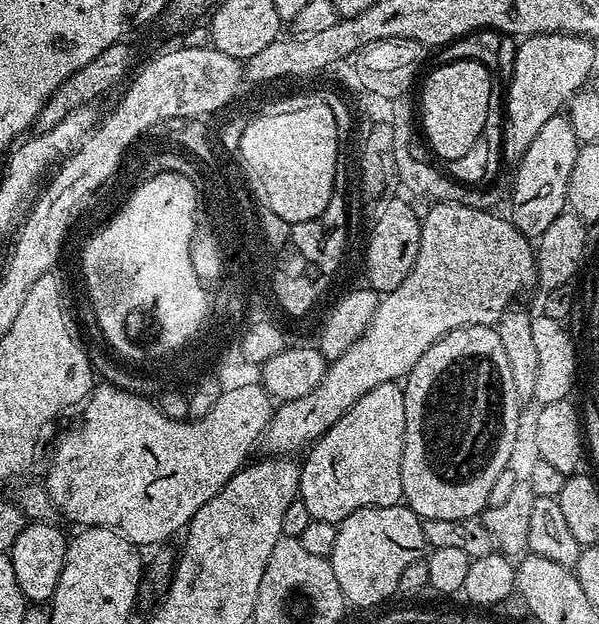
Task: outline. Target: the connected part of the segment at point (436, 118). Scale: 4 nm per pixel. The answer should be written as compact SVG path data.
M460 59L454 63L434 66L429 76L424 76L419 99L419 127L425 130L429 147L442 161L458 159L479 141L487 121L487 101L491 101L494 76L479 61Z

